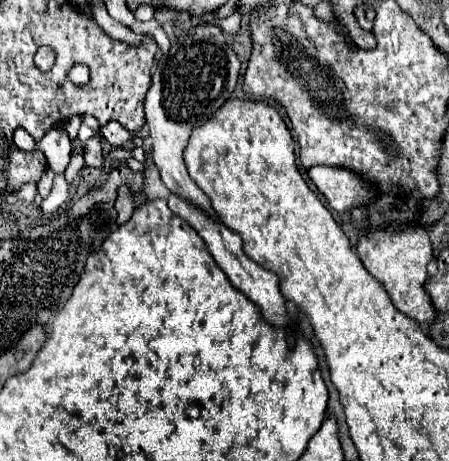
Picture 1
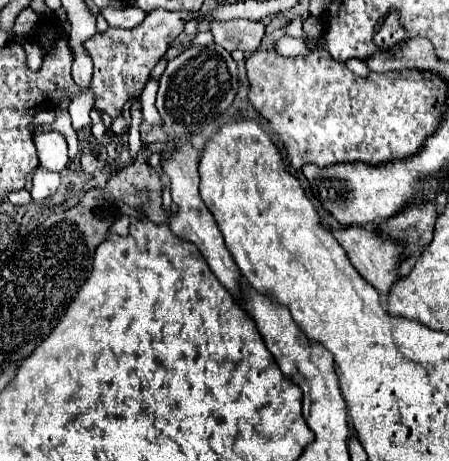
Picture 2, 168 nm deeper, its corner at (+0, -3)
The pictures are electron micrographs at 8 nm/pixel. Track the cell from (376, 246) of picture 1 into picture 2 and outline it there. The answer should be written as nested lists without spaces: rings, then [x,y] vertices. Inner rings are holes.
[[[359,225],[341,229],[341,231],[331,231],[331,233],[339,241],[339,245],[345,249],[351,265],[359,271],[359,275],[363,275],[363,279],[367,283],[371,283],[377,291],[387,295],[387,291],[397,281],[397,269],[399,269],[399,263],[401,263],[403,245],[397,243],[397,241],[383,239],[375,229],[365,229],[365,227],[359,227]]]

